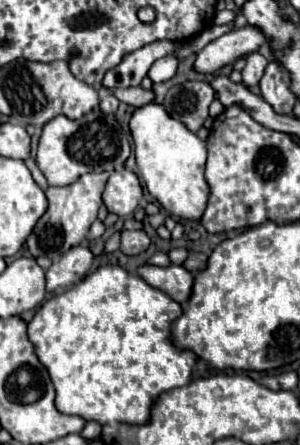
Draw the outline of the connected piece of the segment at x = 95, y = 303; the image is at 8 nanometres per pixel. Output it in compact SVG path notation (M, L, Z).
M114 265L96 269L84 281L46 301L28 323L28 337L54 383L56 409L66 415L84 417L86 421L100 421L102 425L116 421L130 425L150 423L150 411L158 395L188 385L198 361L192 351L182 351L172 343L170 325L180 315L182 307L164 291Z

